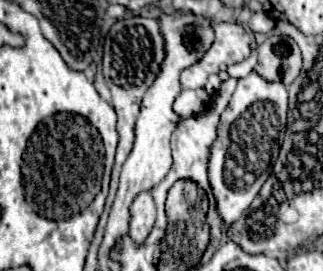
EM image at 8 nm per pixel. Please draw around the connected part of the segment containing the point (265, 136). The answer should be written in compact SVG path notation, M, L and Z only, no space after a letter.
M256 72L238 80L238 86L220 114L220 124L216 128L216 140L210 146L208 158L208 180L212 194L216 198L218 214L228 228L234 224L244 210L258 196L262 184L270 176L272 152L280 148L286 132L286 112L288 112L288 92L282 82L264 82Z

